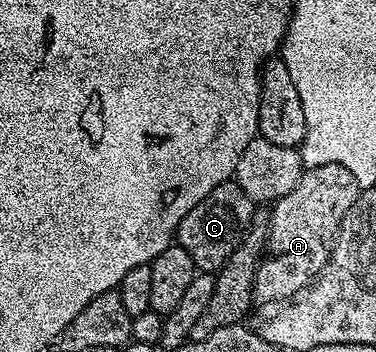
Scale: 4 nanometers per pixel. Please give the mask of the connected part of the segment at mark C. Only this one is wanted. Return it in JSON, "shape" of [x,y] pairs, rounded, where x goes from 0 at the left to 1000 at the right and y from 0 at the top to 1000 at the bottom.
{"shape":[[[606,514],[577,526],[524,582],[513,582],[492,616],[481,616],[471,648],[473,699],[487,702],[503,730],[513,730],[532,773],[580,773],[668,642],[681,597],[681,580],[636,520]]]}

